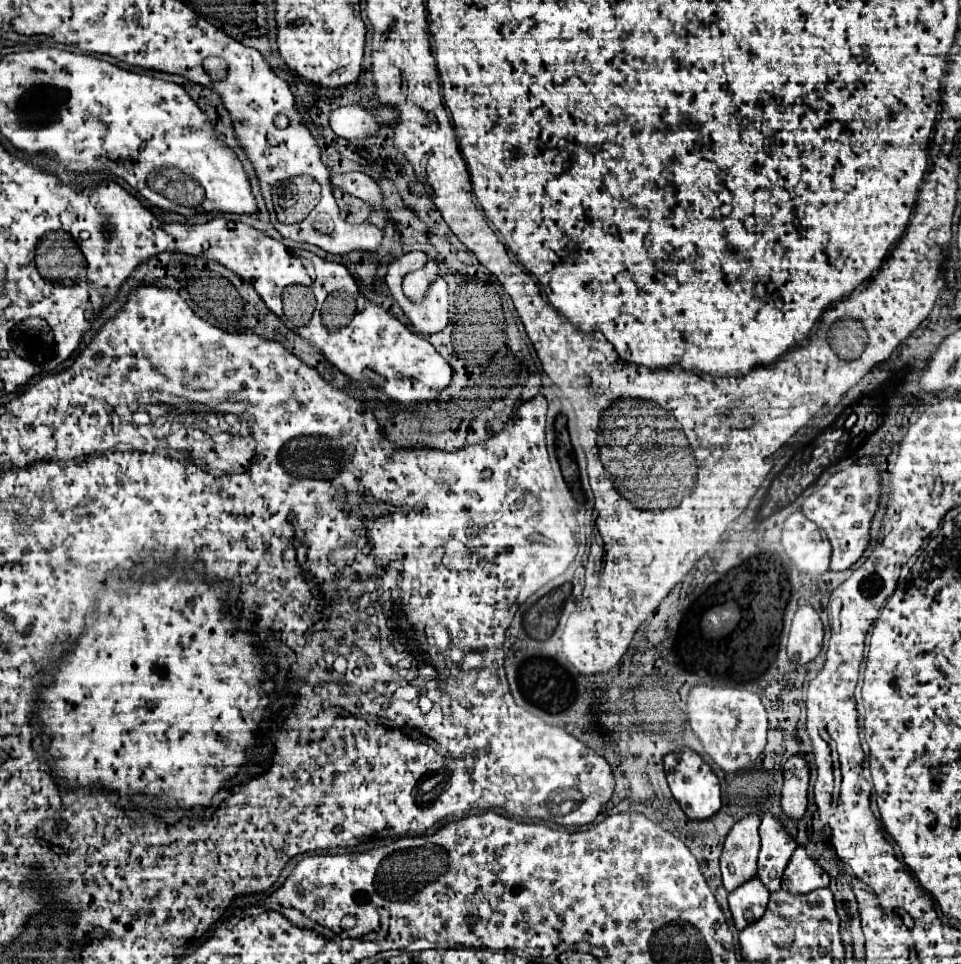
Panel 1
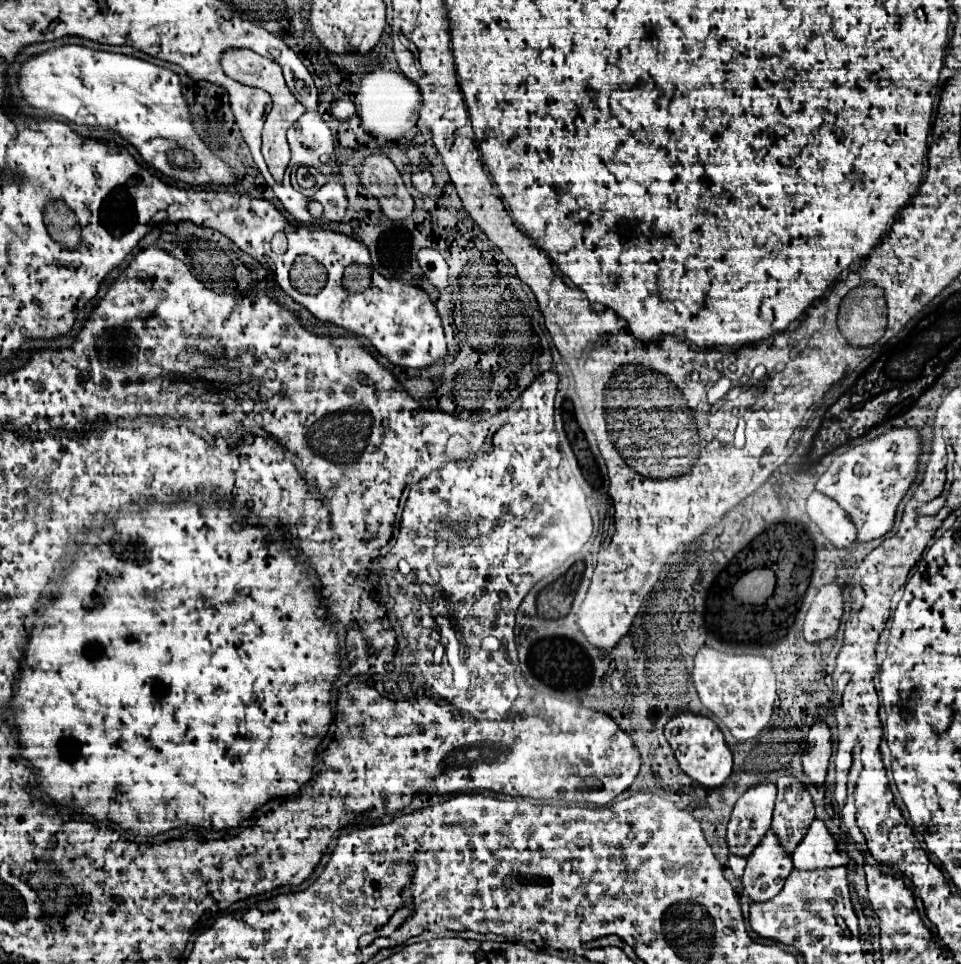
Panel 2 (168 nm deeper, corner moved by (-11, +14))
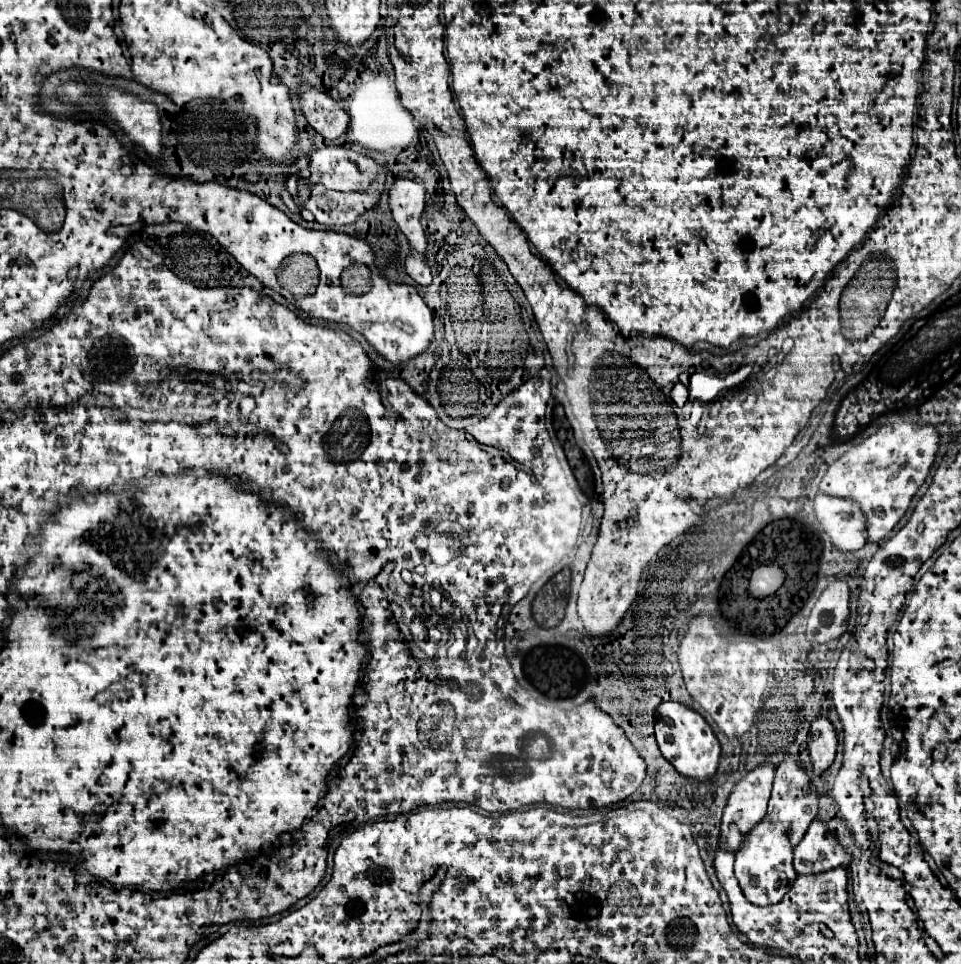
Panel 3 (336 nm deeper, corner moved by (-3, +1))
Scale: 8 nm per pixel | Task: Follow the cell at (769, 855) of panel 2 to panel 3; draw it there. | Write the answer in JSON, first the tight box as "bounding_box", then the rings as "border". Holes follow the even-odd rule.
{"bounding_box":[735,817,797,905],"border":[[[763,817],[751,833],[743,839],[743,845],[739,847],[739,853],[735,853],[735,877],[739,879],[739,885],[753,905],[773,905],[779,903],[787,889],[797,879],[797,873],[793,869],[793,845],[789,841],[787,829],[783,825],[777,825],[777,821],[771,821],[771,817]]]}

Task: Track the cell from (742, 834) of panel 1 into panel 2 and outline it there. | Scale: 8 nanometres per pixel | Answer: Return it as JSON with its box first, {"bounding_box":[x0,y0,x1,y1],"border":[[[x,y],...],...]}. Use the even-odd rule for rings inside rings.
{"bounding_box":[727,780,775,858],"border":[[[767,780],[759,786],[749,788],[739,798],[727,826],[727,844],[731,854],[747,858],[763,840],[771,828],[775,794],[775,782]]]}

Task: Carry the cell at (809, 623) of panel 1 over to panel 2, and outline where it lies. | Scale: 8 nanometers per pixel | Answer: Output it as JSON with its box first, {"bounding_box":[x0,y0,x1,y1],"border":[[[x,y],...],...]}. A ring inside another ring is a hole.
{"bounding_box":[803,582,843,644],"border":[[[835,582],[821,586],[821,590],[817,592],[817,596],[805,616],[803,638],[809,644],[831,638],[839,628],[841,614],[843,614],[841,588]]]}

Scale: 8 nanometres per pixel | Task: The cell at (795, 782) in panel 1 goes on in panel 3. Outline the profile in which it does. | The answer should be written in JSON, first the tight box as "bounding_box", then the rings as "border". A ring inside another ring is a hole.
{"bounding_box":[807,717,837,775],"border":[[[817,717],[811,723],[807,743],[813,759],[813,773],[821,775],[825,769],[829,769],[837,751],[837,733],[833,723],[827,717]]]}

